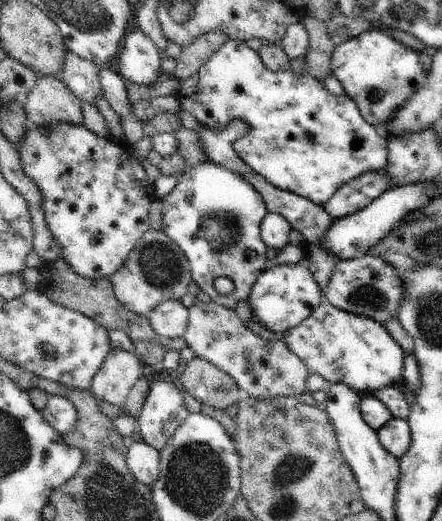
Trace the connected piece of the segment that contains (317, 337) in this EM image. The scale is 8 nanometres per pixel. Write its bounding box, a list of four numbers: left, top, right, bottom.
[282,302,404,396]

